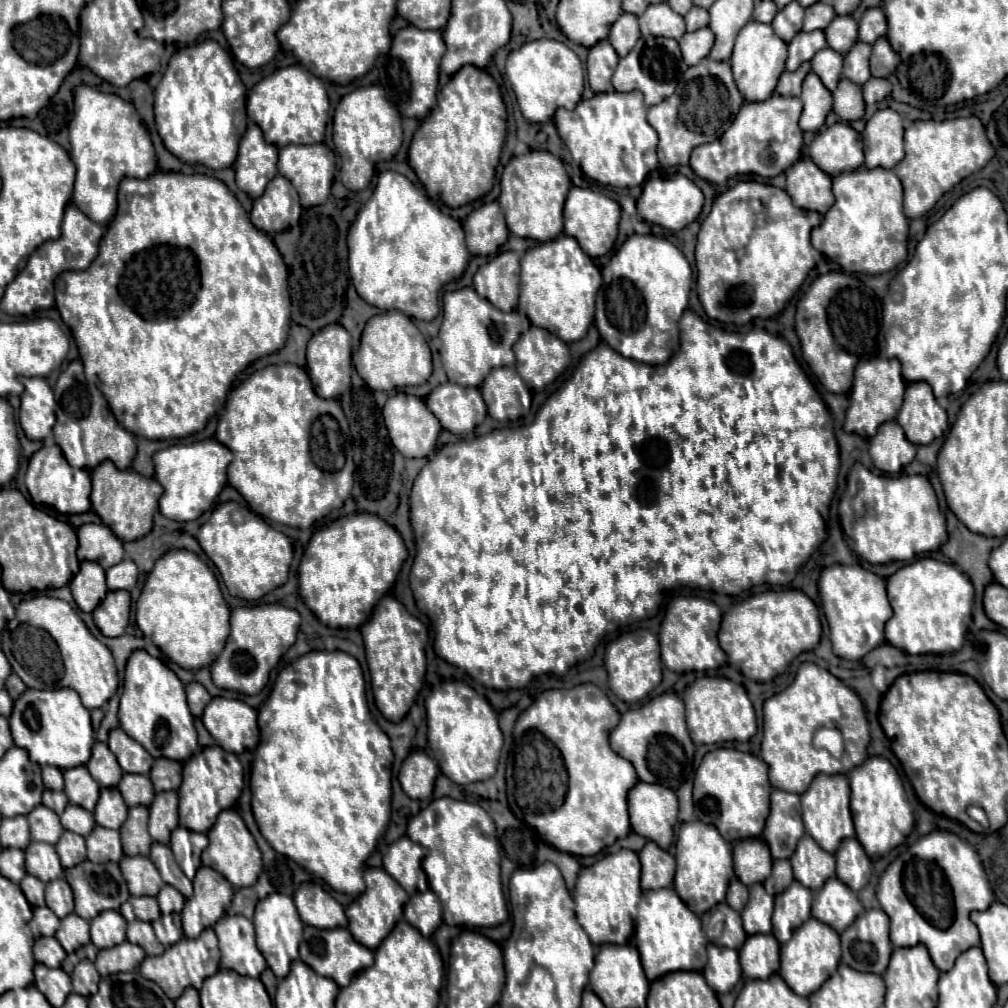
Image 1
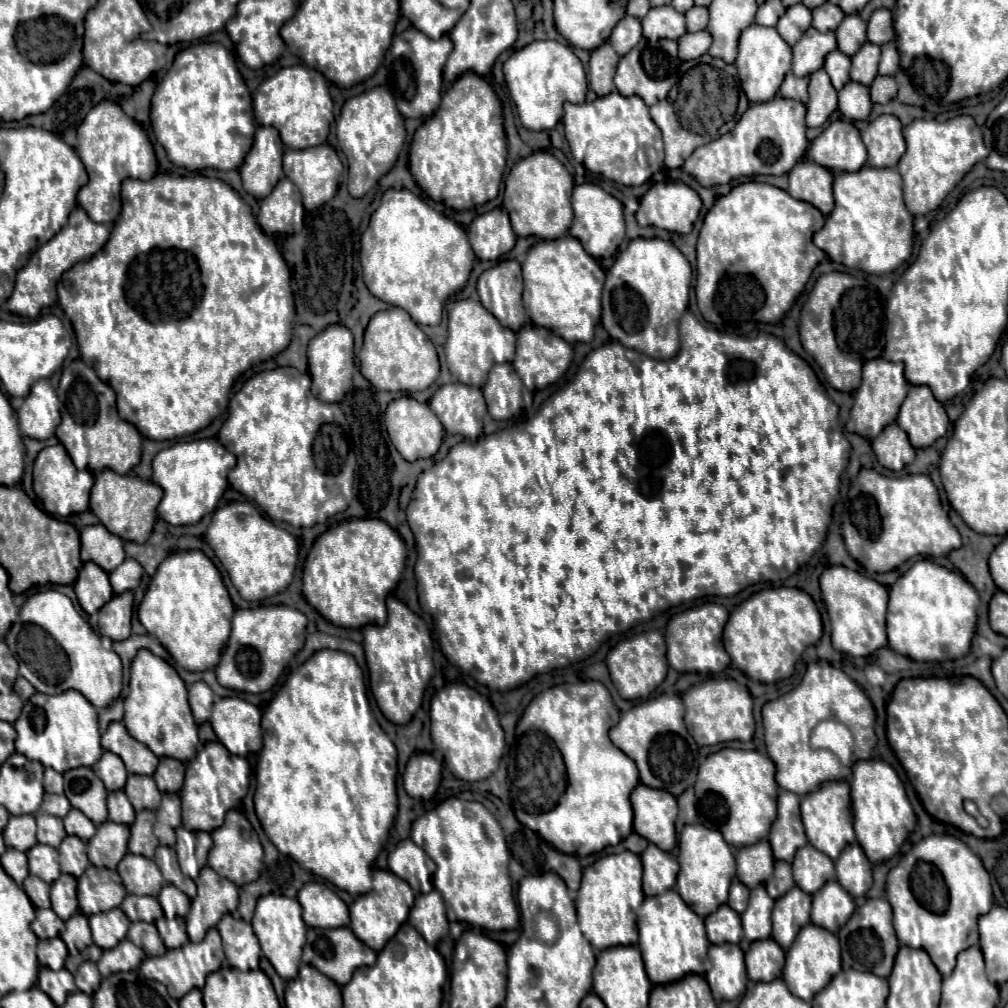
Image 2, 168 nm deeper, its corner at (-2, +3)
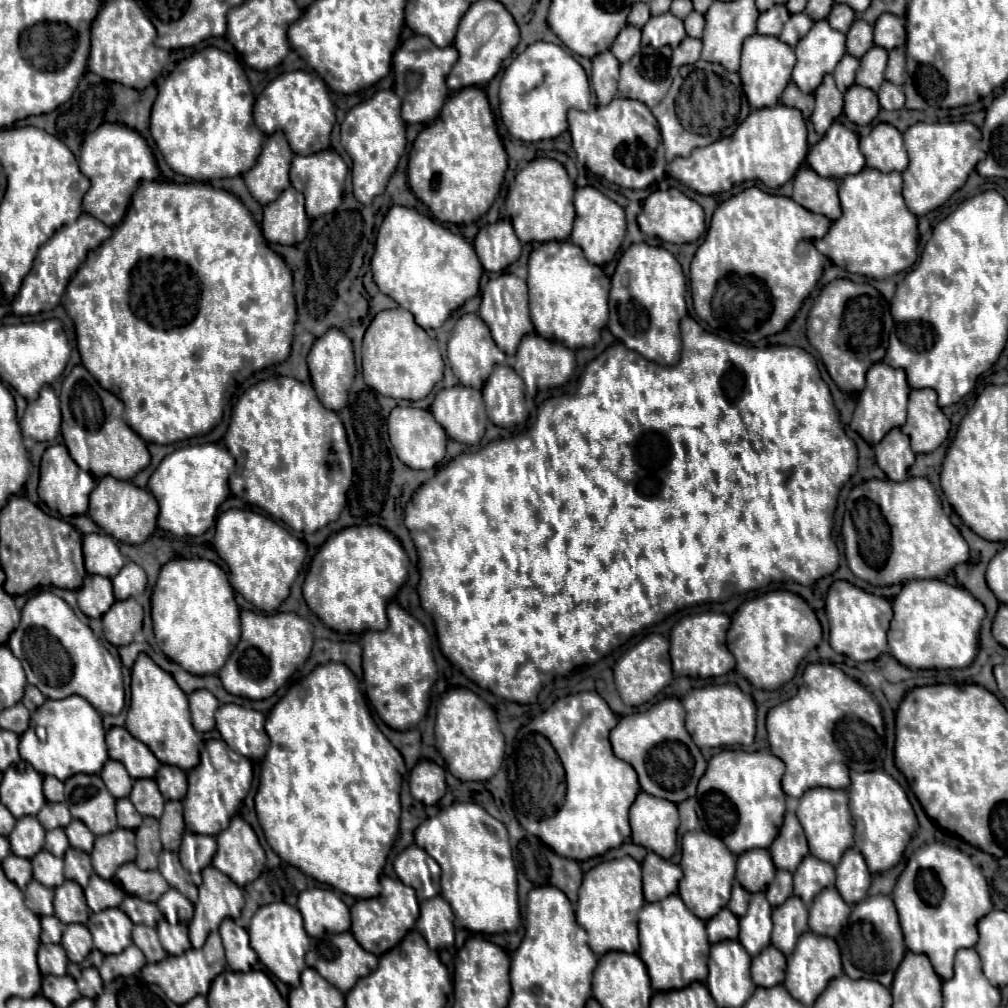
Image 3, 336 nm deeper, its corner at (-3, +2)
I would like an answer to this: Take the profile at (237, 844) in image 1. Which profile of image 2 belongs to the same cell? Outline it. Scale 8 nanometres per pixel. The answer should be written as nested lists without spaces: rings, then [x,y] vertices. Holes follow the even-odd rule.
[[[236,809],[228,811],[224,827],[218,827],[216,831],[212,831],[212,839],[214,839],[214,845],[212,845],[210,853],[208,853],[208,865],[218,875],[230,879],[238,887],[242,887],[246,883],[252,883],[252,881],[256,881],[260,877],[262,857],[264,857],[262,845],[258,841],[256,831],[250,825],[250,821],[240,811],[236,811]]]

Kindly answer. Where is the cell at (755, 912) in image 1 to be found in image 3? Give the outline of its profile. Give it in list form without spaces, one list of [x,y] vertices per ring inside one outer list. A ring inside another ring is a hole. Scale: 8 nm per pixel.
[[[763,892],[751,894],[749,910],[739,918],[739,942],[755,956],[771,942],[771,904]]]

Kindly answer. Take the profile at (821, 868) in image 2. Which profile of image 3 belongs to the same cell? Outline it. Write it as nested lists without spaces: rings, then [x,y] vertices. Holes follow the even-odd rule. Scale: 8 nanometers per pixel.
[[[805,856],[805,860],[793,874],[793,882],[795,896],[801,896],[801,900],[805,900],[805,904],[809,906],[823,888],[835,884],[835,870],[827,862],[821,862],[813,856]]]

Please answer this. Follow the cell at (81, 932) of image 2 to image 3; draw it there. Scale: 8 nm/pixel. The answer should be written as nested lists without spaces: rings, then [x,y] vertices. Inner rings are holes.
[[[69,924],[63,932],[61,946],[65,948],[71,962],[81,962],[93,950],[93,940],[83,924]]]

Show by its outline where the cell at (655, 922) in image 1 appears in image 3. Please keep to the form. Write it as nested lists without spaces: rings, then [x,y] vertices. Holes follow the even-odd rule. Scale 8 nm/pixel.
[[[673,894],[665,900],[645,904],[639,912],[639,956],[647,966],[653,990],[679,990],[693,982],[705,982],[709,940],[705,936],[705,922],[689,912],[683,900]]]

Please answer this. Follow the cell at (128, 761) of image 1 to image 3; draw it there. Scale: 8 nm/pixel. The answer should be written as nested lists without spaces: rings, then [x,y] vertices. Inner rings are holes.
[[[111,728],[107,732],[109,758],[125,764],[127,772],[137,778],[153,778],[161,762],[149,752],[149,748],[133,738],[125,728]]]

